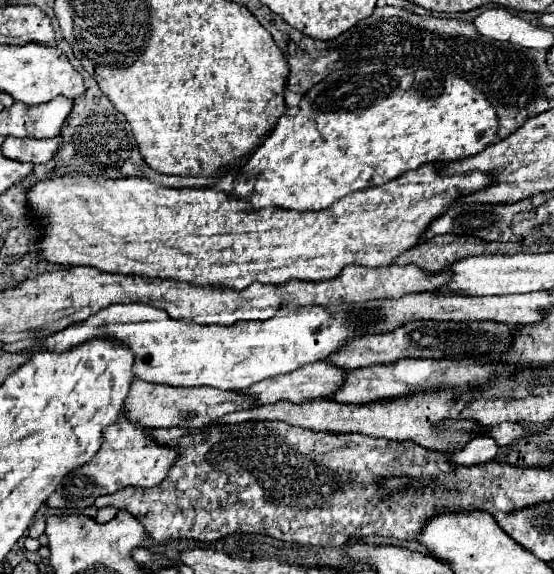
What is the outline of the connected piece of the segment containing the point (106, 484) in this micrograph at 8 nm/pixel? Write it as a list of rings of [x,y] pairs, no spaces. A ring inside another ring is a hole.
[[[125,413],[119,415],[119,421],[103,429],[103,445],[99,447],[99,453],[87,463],[75,469],[75,473],[69,473],[47,497],[47,507],[57,509],[85,509],[95,503],[99,495],[111,495],[125,487],[155,487],[167,477],[167,471],[173,467],[175,459],[179,457],[175,449],[157,445],[151,437],[145,435],[147,429],[137,427],[131,423]]]

